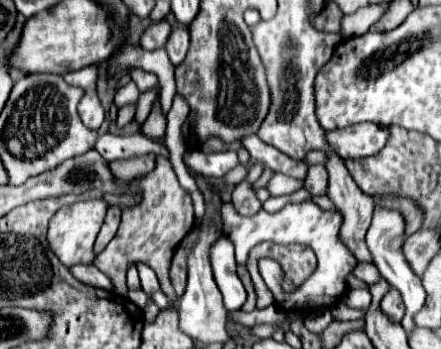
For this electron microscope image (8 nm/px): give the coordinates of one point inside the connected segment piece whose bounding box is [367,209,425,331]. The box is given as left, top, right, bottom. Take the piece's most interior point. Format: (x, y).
(386, 236)

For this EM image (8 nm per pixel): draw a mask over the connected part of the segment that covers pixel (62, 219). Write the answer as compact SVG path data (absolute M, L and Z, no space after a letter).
M91 199L91 201L79 201L73 205L61 207L53 215L53 219L49 221L47 243L49 243L49 249L61 259L61 263L65 263L67 267L77 265L77 263L85 263L85 265L93 263L93 259L95 259L93 243L103 225L107 209L109 209L109 203L105 199Z

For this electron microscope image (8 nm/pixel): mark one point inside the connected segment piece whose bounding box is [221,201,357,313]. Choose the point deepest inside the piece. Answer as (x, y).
(306, 223)

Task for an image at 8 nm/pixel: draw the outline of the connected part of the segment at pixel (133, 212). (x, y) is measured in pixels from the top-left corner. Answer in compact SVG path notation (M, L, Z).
M157 155L155 169L147 177L141 177L139 183L141 183L141 191L143 191L141 205L131 207L131 209L123 209L123 217L121 217L121 225L119 225L117 235L105 247L105 251L101 251L97 255L93 265L111 279L115 293L127 295L127 281L125 281L127 267L131 263L143 261L157 273L157 279L161 283L161 291L175 305L177 295L175 295L171 279L169 279L169 265L171 265L175 249L179 247L183 237L195 225L191 195L179 185L177 175L171 167L171 161L167 157L161 157L161 155Z

